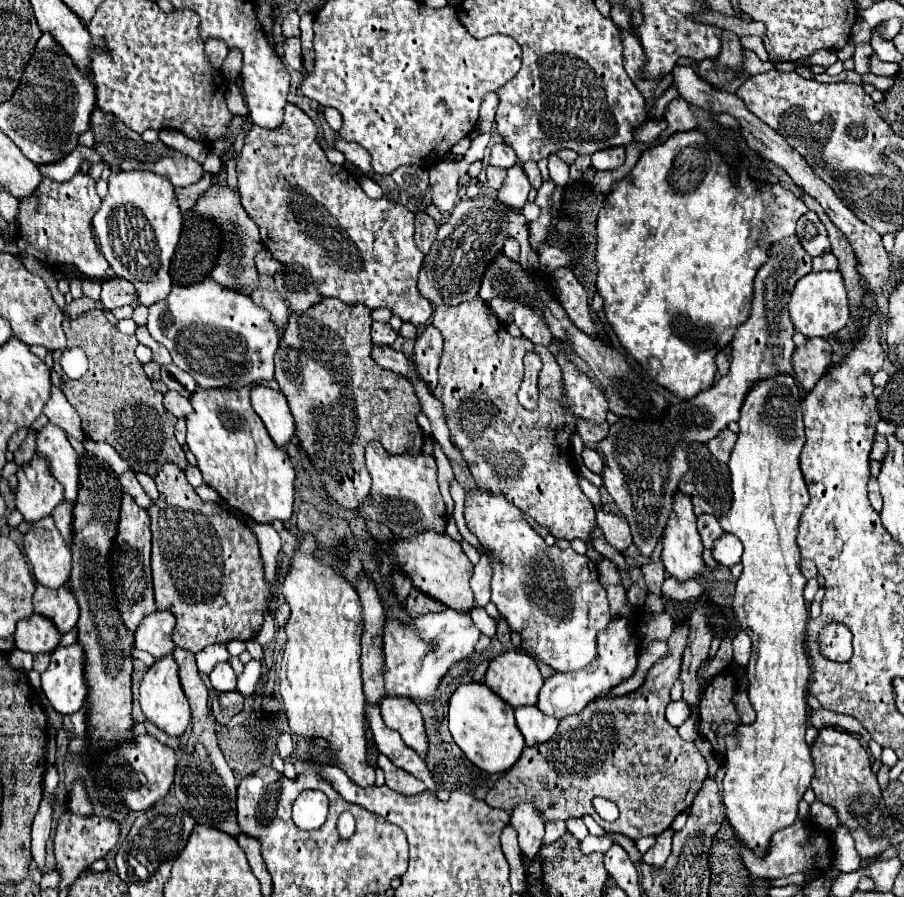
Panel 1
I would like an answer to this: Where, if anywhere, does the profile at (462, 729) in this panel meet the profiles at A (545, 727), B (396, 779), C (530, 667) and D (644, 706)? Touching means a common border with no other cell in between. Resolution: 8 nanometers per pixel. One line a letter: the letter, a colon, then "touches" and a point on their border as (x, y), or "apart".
A: touches (519, 728)
B: apart
C: touches (498, 695)
D: touches (515, 762)

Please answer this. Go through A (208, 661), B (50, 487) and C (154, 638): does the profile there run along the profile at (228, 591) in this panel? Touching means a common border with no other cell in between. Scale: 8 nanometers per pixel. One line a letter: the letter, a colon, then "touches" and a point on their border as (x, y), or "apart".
A: touches (211, 644)
B: apart
C: touches (174, 625)

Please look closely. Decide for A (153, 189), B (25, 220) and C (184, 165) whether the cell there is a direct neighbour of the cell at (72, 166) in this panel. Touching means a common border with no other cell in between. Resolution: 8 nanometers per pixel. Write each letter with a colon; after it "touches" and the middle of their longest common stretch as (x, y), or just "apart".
A: apart
B: touches (61, 181)
C: touches (98, 153)

